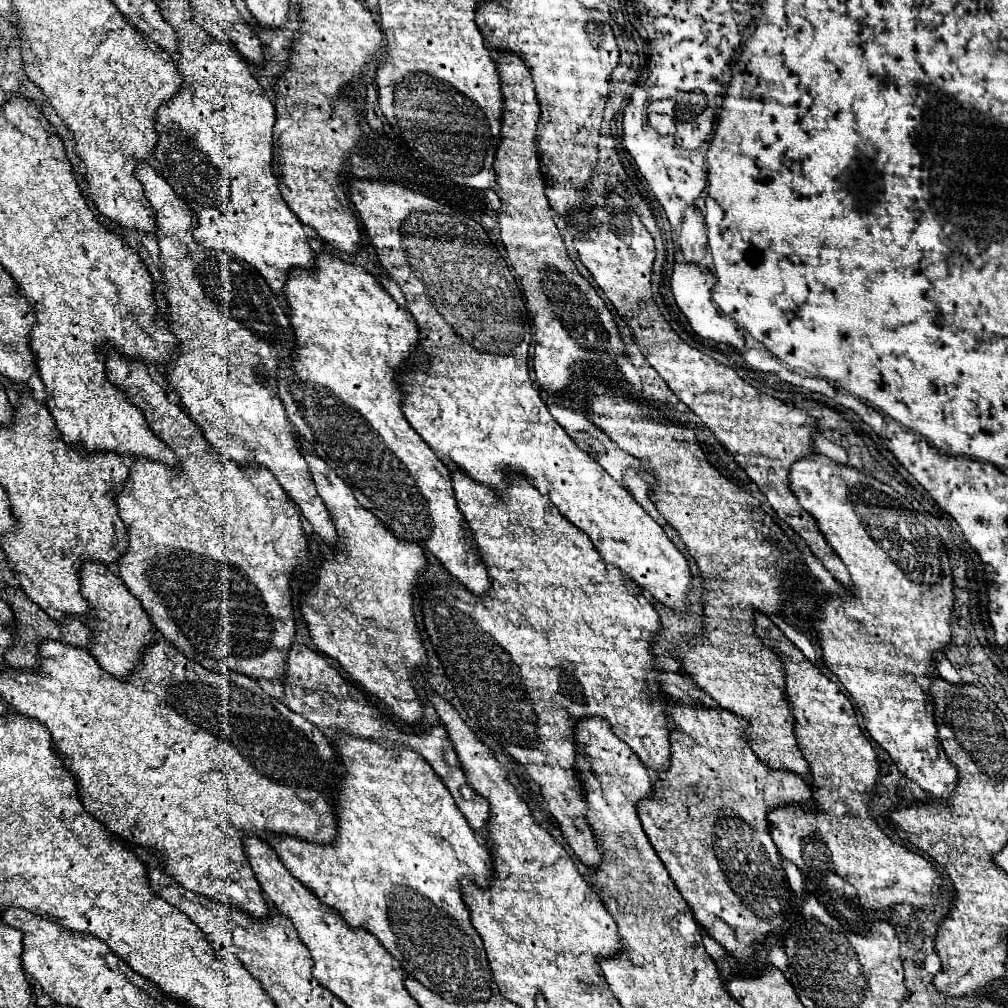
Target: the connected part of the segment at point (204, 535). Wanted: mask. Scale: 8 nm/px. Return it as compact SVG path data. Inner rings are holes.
M109 352L107 354L107 368L109 368L111 382L127 392L131 402L135 402L135 406L139 406L141 412L145 414L149 428L165 444L169 444L169 448L175 450L177 458L181 460L181 472L171 472L171 468L165 468L165 464L157 464L157 462L133 460L133 468L131 468L127 486L119 494L119 516L125 522L127 534L129 534L129 540L131 540L129 552L119 562L119 576L123 578L125 586L129 588L129 592L133 592L141 600L143 610L149 614L153 626L163 634L165 640L169 640L187 658L193 658L195 662L201 662L201 666L209 666L209 670L215 670L215 672L239 672L239 674L245 674L245 676L255 678L255 680L257 678L279 680L279 676L285 676L285 662L287 662L289 646L295 640L295 616L293 616L291 580L303 566L307 566L311 562L307 534L303 532L303 526L301 526L301 520L299 520L299 512L295 510L293 500L289 500L289 496L283 490L283 486L277 482L277 478L269 470L265 470L265 466L261 468L257 462L249 462L245 466L237 466L229 456L223 456L217 448L213 448L205 440L205 436L201 432L201 426L197 426L191 420L191 416L185 418L185 410L181 410L181 406L177 406L175 394L169 394L169 390L163 392L163 388L157 382L153 382L153 378L149 376L145 364L141 364L137 360L129 360L129 358L125 358L125 356L117 354L117 352Z

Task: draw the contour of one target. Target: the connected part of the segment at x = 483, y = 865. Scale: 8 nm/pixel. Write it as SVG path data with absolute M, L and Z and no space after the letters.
M329 732L327 740L337 748L345 772L345 778L337 782L339 836L335 844L317 846L289 836L271 836L267 842L285 868L325 906L333 906L351 928L363 928L373 934L381 946L401 962L407 976L429 986L429 990L435 990L447 1002L487 1002L493 996L493 974L483 942L471 924L461 880L467 878L483 890L491 886L495 864L489 848L473 834L447 786L421 754L385 748L343 732Z

